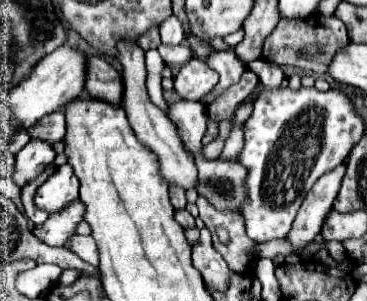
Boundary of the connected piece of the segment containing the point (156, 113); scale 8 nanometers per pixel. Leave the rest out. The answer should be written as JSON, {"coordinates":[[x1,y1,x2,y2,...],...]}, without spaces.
{"coordinates":[[120,42,118,44,118,60,124,68,122,70,122,82,124,82,122,108,130,120,130,126,132,126,136,138,158,156,160,176,168,186,180,186,184,190,194,188,194,184,198,182,198,168,194,164,194,156,190,156,190,152,186,152,172,120,158,106,154,106,148,98,148,92,146,92,146,74,148,72,144,66,144,50,132,42]]}

